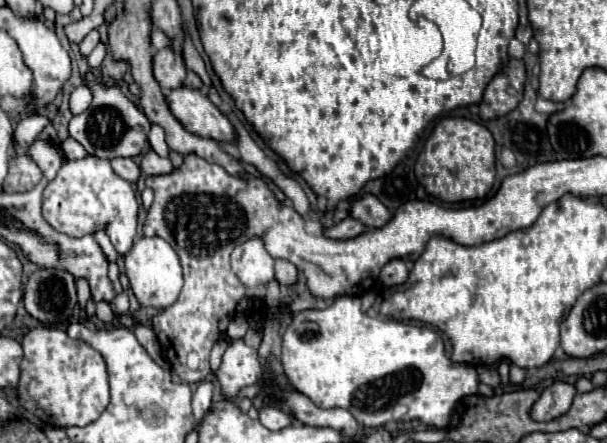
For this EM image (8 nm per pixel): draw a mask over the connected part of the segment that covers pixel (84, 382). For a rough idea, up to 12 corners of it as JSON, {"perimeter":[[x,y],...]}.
{"perimeter":[[65,331],[25,333],[17,397],[55,427],[109,403],[103,357]]}

